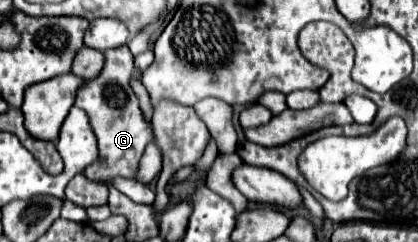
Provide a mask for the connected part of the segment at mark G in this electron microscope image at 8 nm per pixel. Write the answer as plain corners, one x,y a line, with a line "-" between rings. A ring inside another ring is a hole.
123,45
123,47
115,47
115,49
105,49
103,53
105,53
105,65
103,65
101,73
95,79
91,79
79,87
75,105
87,113
91,129
97,137
97,147
99,147
99,161
91,163
83,173
91,181
109,183
109,179
115,175
121,175
127,179
135,177
139,159
141,159
147,143
153,141
153,131
151,131
149,123
145,121
145,117
139,109
139,101
129,83
131,75
133,75
131,51

